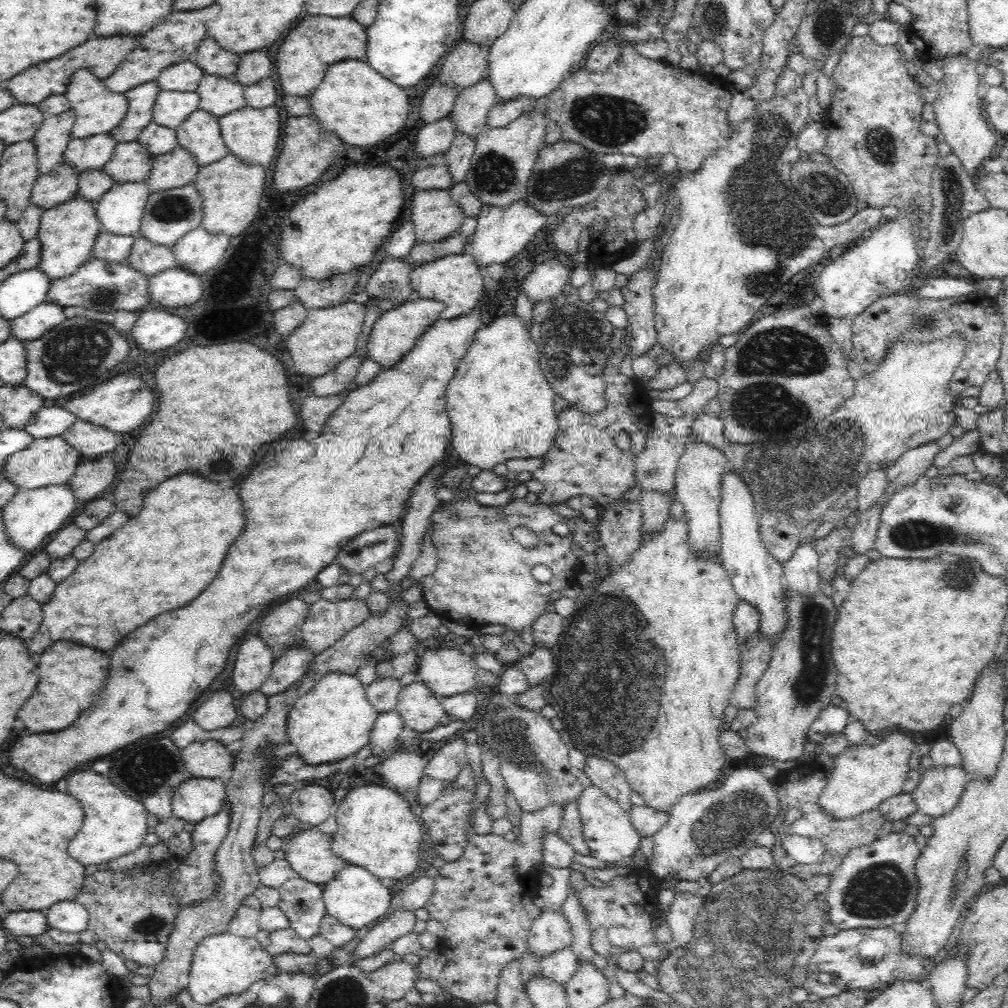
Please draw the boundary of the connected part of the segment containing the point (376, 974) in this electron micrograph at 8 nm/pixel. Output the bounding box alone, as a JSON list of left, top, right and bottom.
[368,960,418,1002]

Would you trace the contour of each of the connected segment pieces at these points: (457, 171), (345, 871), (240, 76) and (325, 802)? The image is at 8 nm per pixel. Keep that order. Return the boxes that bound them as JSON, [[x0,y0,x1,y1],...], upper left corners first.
[[446,133,476,184],[322,864,392,929],[232,48,274,87],[288,785,334,827]]

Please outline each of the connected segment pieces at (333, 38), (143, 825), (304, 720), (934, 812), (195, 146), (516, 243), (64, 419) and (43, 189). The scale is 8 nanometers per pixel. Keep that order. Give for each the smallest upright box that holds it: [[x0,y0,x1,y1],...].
[[276,14,368,96],[66,770,151,866],[288,672,379,766],[911,767,968,819],[175,109,230,167],[469,198,547,267],[24,406,76,439],[31,162,80,211]]

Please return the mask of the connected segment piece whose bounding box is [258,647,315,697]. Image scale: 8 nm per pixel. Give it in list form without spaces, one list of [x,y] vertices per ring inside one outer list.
[[[287,648],[286,653],[275,659],[271,675],[258,690],[266,697],[281,694],[292,687],[296,681],[305,675],[315,656],[305,648]]]

